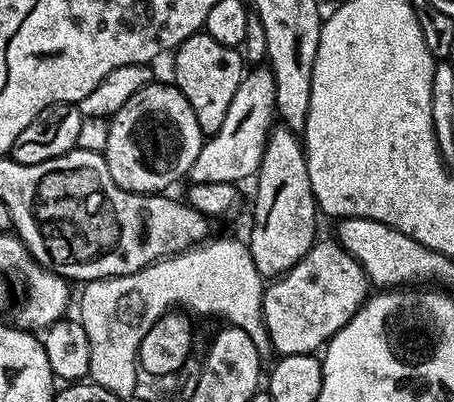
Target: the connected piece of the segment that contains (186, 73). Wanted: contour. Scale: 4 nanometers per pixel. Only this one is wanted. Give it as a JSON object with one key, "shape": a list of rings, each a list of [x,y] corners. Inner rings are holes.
{"shape":[[[200,31],[187,38],[172,53],[174,59],[174,87],[180,89],[184,98],[188,98],[188,106],[192,106],[192,114],[196,114],[196,122],[200,122],[203,137],[209,138],[224,126],[224,118],[228,115],[228,106],[236,95],[236,86],[240,86],[244,75],[244,56],[238,48],[229,48],[206,31]]]}

